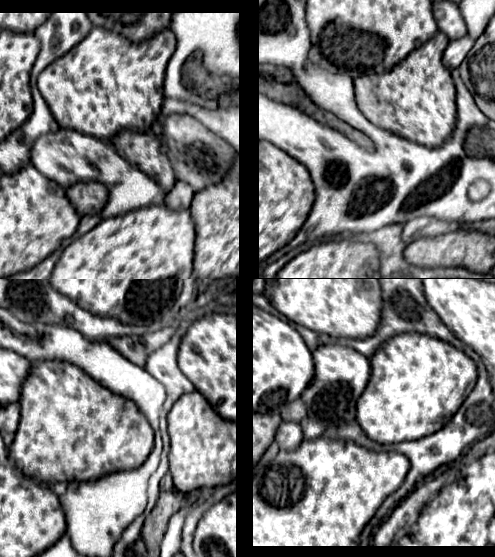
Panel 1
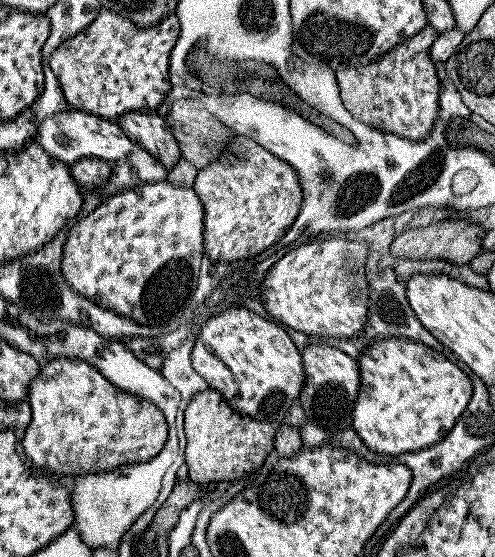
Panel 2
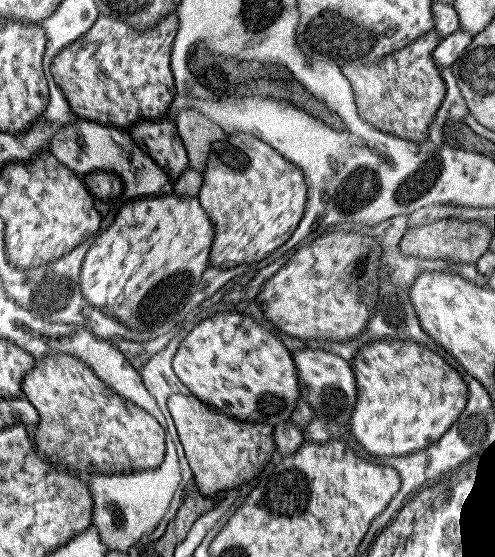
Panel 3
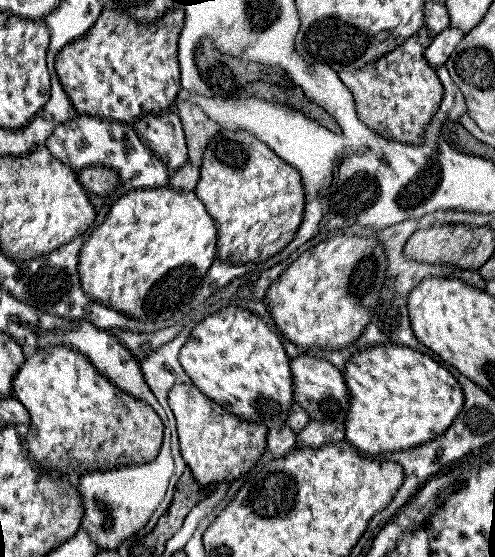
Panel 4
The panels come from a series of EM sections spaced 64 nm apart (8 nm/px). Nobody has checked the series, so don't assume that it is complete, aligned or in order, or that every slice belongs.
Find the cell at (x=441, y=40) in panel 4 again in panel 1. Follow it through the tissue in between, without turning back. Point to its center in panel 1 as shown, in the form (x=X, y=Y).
(x=455, y=52)

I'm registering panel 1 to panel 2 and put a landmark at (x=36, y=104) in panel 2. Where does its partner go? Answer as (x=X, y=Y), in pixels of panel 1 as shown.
(x=28, y=125)

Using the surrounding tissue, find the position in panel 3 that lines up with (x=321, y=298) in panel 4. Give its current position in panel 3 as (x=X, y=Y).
(x=321, y=291)

